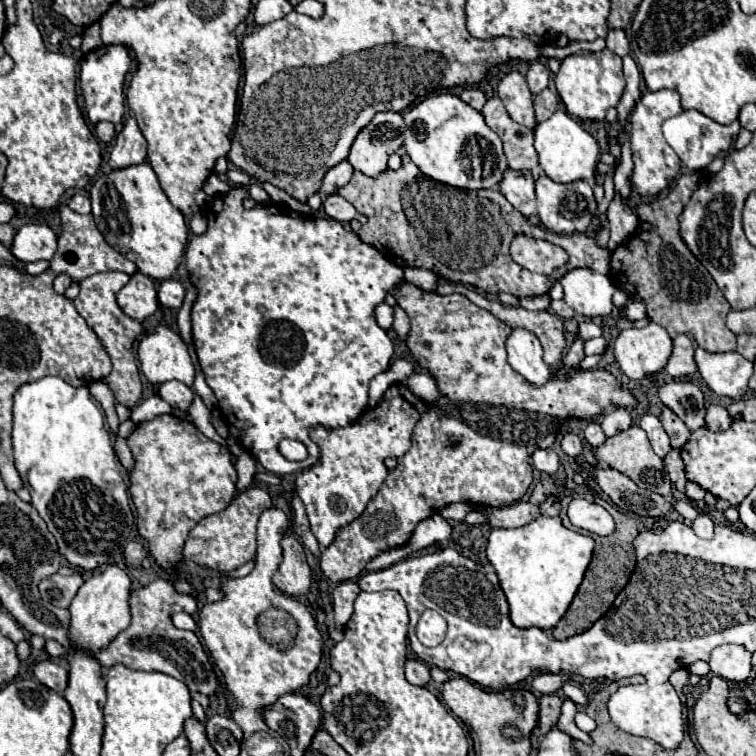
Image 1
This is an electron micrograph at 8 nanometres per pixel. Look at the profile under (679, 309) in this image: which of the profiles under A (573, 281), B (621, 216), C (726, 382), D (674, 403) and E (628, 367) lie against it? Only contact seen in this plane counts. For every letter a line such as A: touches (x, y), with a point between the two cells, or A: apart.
A: touches (612, 281)
B: touches (624, 242)
C: touches (713, 352)
D: apart
E: touches (659, 325)

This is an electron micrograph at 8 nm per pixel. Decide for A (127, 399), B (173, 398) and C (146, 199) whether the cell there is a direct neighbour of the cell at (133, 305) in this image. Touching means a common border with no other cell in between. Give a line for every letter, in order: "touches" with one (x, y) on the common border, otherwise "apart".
A: touches (120, 306)
B: apart
C: touches (147, 275)

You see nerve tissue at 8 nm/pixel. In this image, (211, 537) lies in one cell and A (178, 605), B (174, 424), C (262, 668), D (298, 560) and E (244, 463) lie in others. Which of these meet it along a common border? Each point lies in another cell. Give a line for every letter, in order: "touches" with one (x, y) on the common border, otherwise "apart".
A: apart
B: touches (202, 519)
C: touches (256, 530)
D: apart
E: touches (245, 489)

